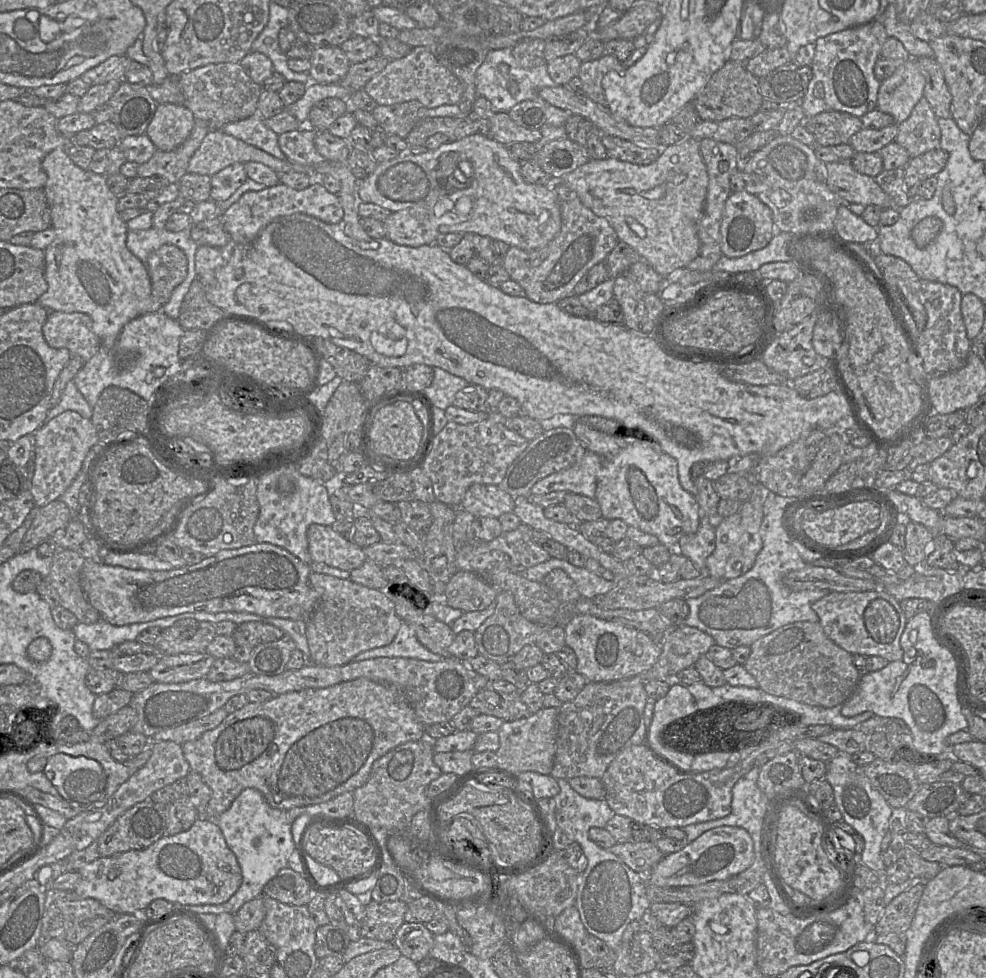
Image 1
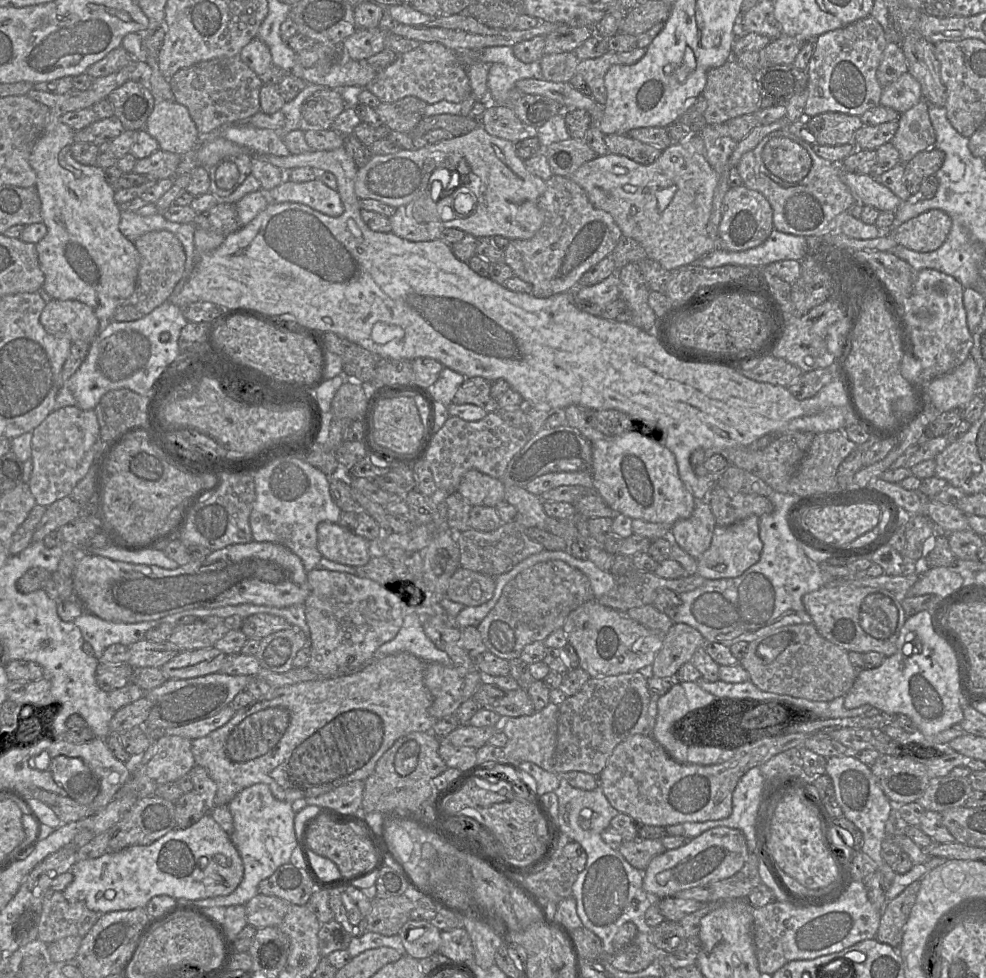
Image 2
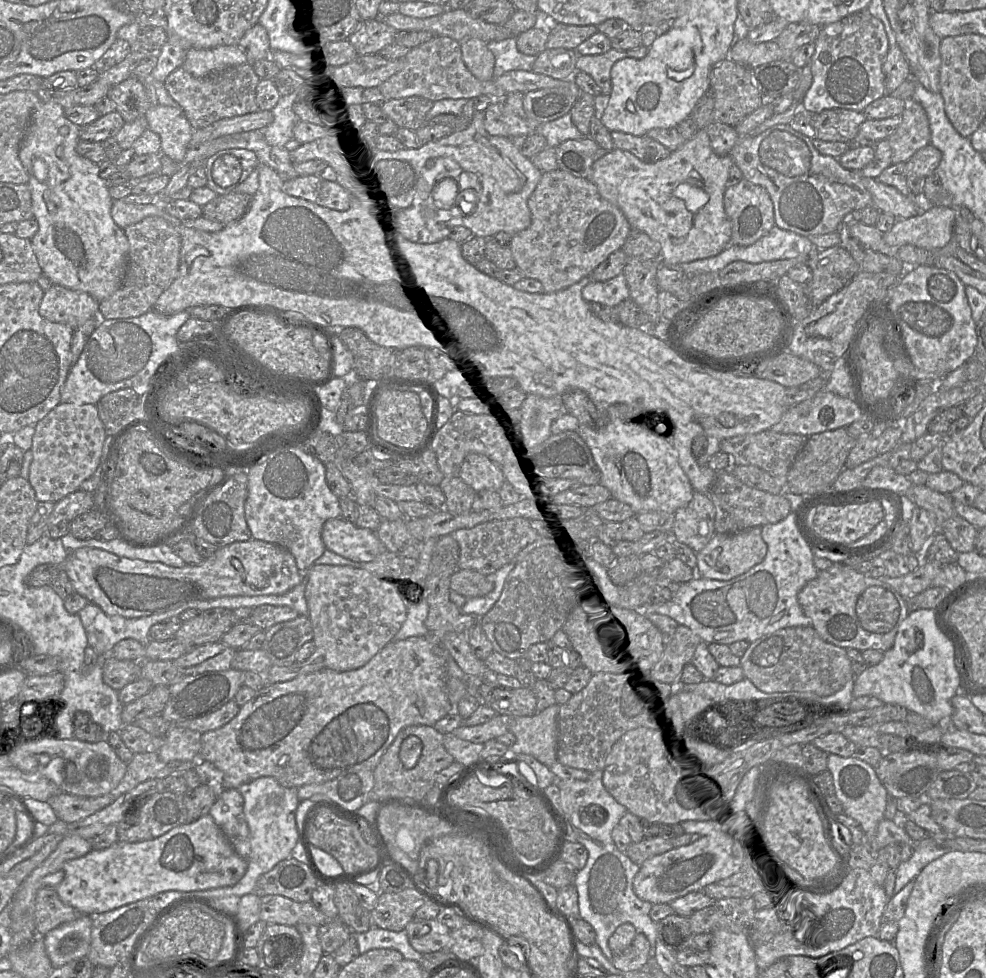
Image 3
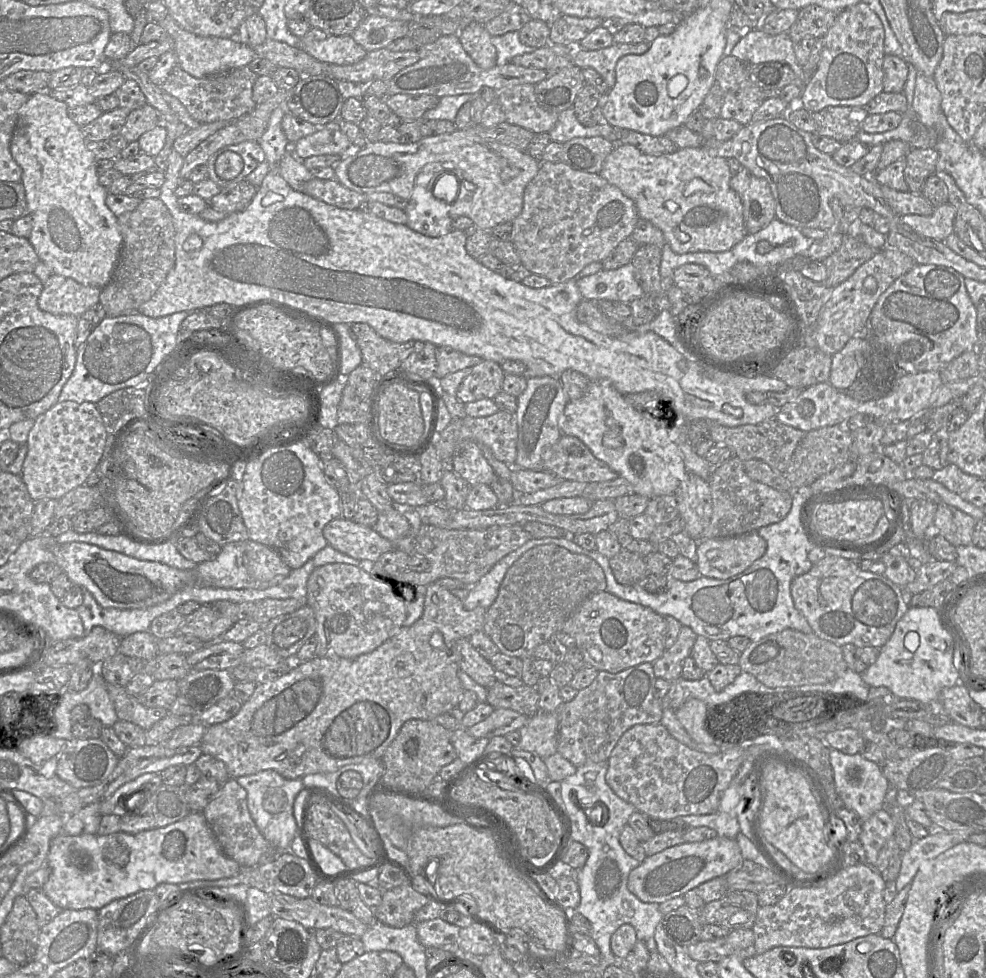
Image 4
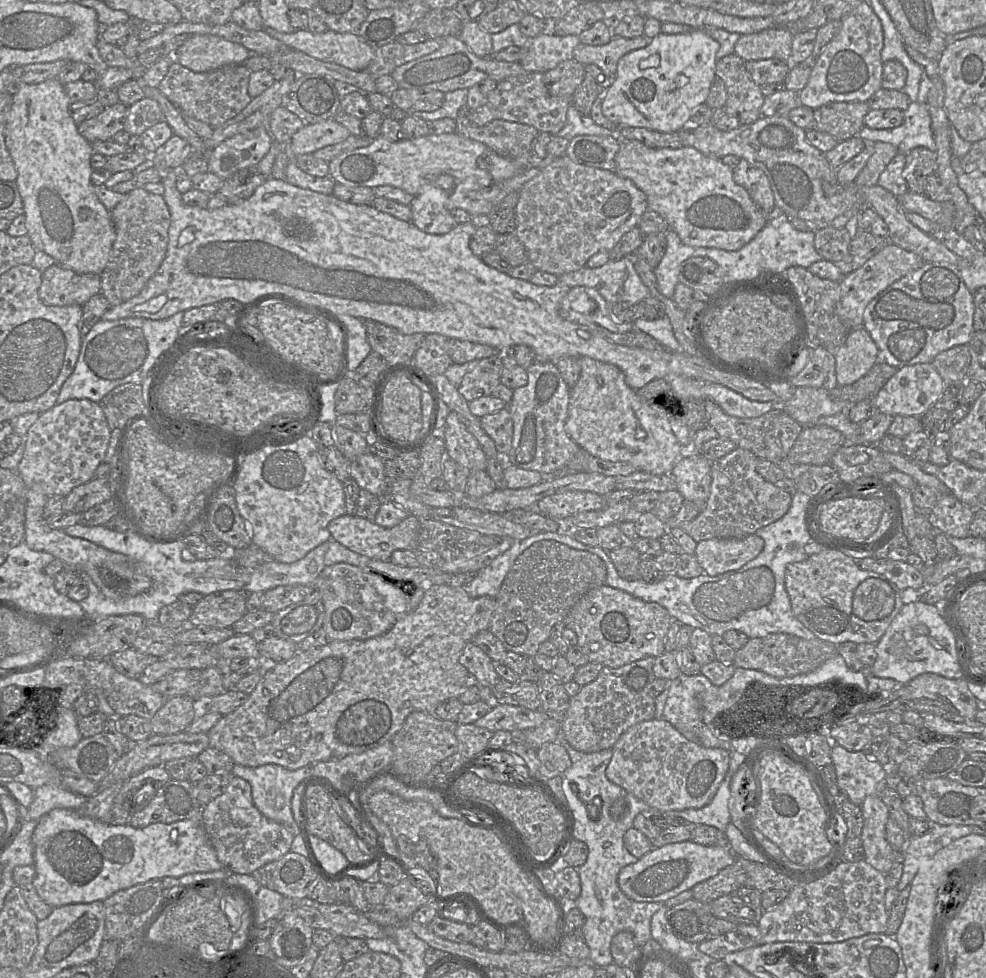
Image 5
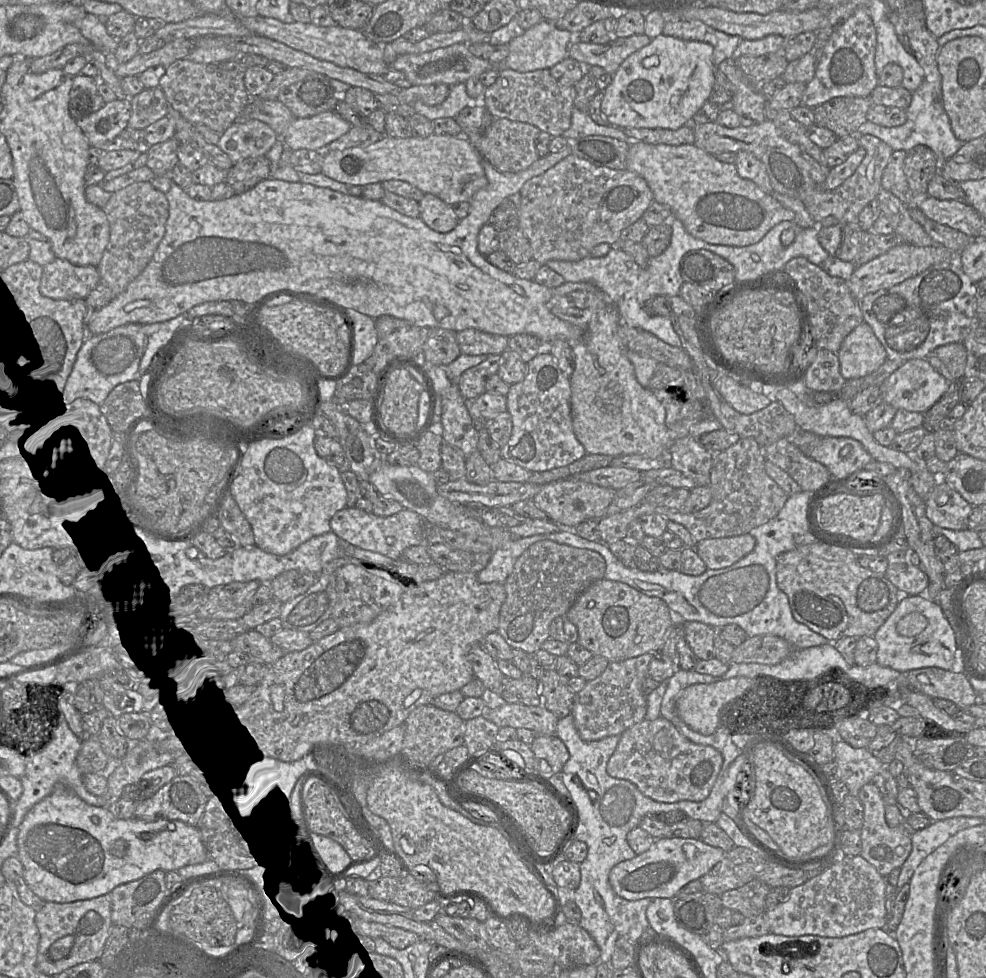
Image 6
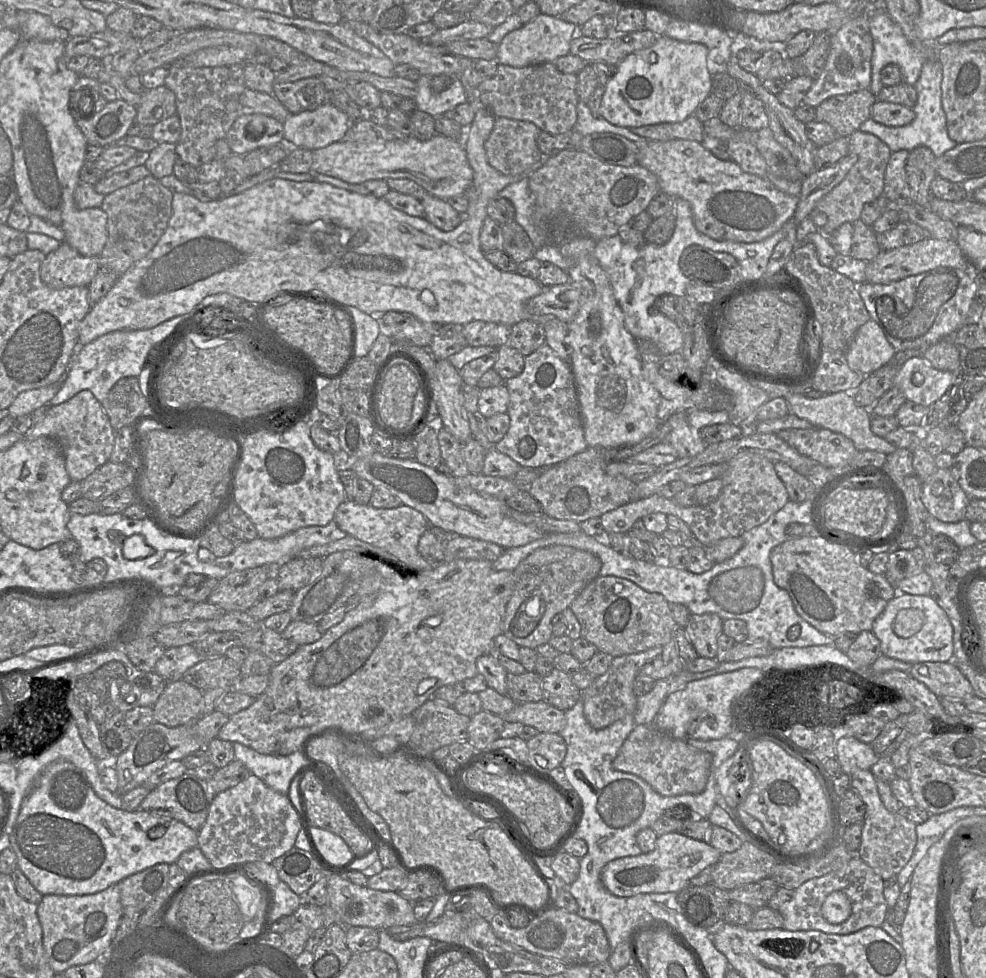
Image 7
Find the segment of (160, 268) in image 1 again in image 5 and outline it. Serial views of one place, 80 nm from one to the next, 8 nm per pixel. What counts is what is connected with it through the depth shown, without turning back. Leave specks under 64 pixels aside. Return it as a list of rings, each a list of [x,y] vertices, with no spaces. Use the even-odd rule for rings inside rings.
[[[143,187],[124,195],[124,199],[110,211],[116,238],[100,274],[101,293],[111,306],[120,305],[140,293],[162,264],[168,245],[171,217],[163,196],[150,193]]]

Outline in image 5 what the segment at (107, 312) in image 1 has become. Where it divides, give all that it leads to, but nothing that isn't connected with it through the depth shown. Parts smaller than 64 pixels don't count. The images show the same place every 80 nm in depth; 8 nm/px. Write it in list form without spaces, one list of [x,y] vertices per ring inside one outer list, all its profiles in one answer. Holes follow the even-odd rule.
[[[50,79],[39,84],[15,85],[11,92],[13,100],[5,126],[5,143],[18,174],[15,182],[23,201],[27,236],[35,250],[45,252],[62,268],[78,274],[100,275],[116,238],[115,227],[110,211],[98,199],[91,182],[90,159],[94,152],[70,116],[65,87],[57,79]]]

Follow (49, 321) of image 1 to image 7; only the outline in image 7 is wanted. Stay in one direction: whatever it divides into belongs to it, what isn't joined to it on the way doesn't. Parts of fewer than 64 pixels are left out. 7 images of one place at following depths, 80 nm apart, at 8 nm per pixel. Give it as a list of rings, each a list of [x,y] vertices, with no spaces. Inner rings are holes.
[[[65,241],[51,253],[45,256],[40,268],[42,281],[54,289],[74,286],[88,286],[99,270],[98,256],[84,256]]]

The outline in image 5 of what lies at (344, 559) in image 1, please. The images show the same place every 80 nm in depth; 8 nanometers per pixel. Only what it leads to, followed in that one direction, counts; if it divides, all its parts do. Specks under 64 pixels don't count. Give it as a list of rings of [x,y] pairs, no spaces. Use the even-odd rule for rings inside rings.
[[[344,514],[333,519],[328,525],[333,540],[360,555],[379,561],[389,561],[392,553],[396,550],[415,550],[418,547],[419,528],[420,519],[413,514],[409,514],[392,528],[382,527],[375,521],[356,514]]]

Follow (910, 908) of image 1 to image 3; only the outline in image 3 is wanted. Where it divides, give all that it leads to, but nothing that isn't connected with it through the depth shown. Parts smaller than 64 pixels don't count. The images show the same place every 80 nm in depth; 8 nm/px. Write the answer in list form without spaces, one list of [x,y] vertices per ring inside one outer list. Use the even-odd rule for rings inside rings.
[[[914,881],[907,883],[904,888],[889,898],[881,917],[878,937],[893,942],[899,930],[899,922],[904,916],[908,899],[914,888]]]

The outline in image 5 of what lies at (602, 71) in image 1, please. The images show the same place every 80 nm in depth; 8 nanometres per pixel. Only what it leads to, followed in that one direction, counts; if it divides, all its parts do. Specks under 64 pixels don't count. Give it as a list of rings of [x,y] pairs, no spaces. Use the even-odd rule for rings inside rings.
[[[645,35],[635,38],[613,36],[605,45],[592,46],[580,42],[573,50],[572,59],[583,65],[595,64],[600,67],[611,84],[616,78],[618,61],[625,54],[644,48],[652,42],[652,38]]]

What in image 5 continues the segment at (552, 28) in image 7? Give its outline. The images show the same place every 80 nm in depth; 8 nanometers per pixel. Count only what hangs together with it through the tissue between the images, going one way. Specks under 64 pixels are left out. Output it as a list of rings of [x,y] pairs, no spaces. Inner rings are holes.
[[[542,33],[529,38],[523,49],[520,64],[527,72],[545,73],[561,62],[572,59],[573,50],[580,43],[577,35],[558,36]]]

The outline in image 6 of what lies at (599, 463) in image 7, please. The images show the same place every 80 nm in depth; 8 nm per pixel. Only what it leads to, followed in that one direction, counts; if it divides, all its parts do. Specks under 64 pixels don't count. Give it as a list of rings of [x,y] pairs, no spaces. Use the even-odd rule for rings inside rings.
[[[565,478],[542,485],[533,501],[562,531],[566,528],[575,528],[581,522],[589,519],[600,520],[605,516],[606,509],[611,504],[616,491],[612,488],[601,487],[585,481]]]

